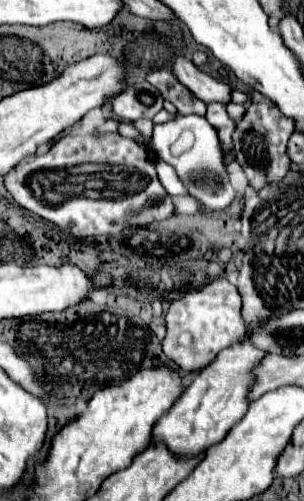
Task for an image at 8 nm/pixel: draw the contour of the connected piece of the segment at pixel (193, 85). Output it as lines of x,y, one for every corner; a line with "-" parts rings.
177,57
173,63
173,73
175,77
203,103
211,103
211,101
219,101
219,103
229,103
229,93
231,87
215,77
211,77
209,73
201,71
199,67
195,67
191,61
187,61
185,57

